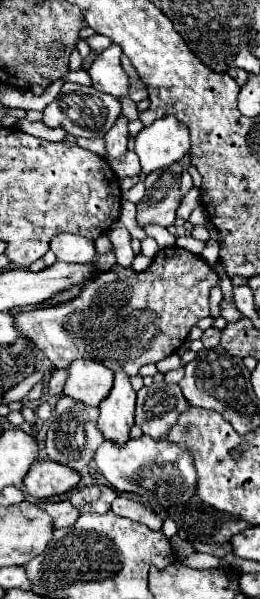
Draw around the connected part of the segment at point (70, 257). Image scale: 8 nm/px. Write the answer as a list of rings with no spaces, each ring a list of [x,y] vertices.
[[[59,233],[51,239],[51,251],[57,261],[65,263],[91,263],[95,259],[95,245],[81,235]]]

